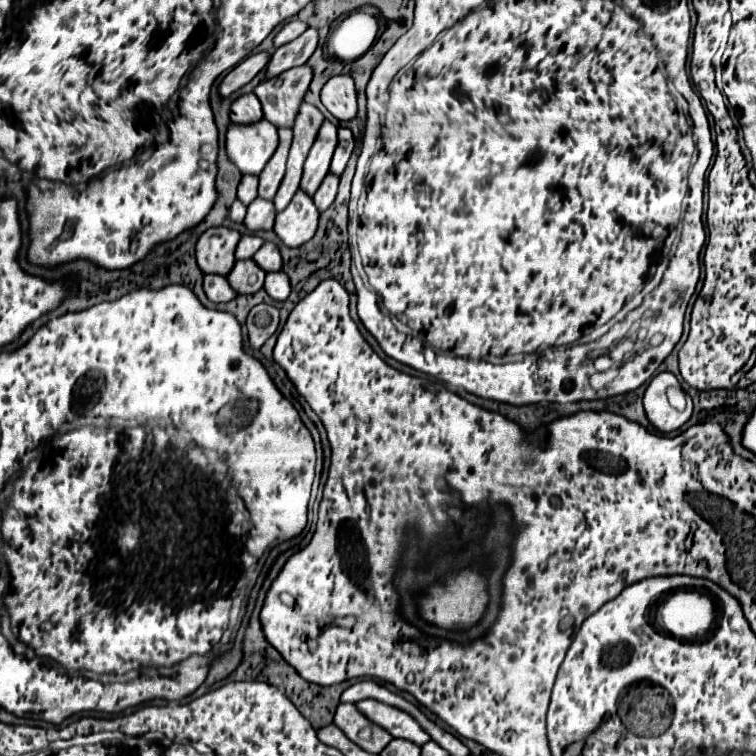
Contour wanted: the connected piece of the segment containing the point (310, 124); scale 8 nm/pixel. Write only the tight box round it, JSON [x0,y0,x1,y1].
[273,102,323,212]

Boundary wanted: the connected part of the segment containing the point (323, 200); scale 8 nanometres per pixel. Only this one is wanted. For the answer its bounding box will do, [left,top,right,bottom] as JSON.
[313,172,339,212]

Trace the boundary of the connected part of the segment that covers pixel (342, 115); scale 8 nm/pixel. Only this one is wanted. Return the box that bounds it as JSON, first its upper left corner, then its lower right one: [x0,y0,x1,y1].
[321,74,357,120]

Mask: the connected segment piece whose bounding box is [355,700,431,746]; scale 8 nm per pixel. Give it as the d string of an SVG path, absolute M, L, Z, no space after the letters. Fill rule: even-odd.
M361 700L355 706L371 722L385 728L393 738L405 738L405 740L415 742L417 746L423 746L425 742L431 740L431 736L417 724L417 720L413 720L413 716L409 716L407 712L403 712L399 708L387 706L377 700Z

